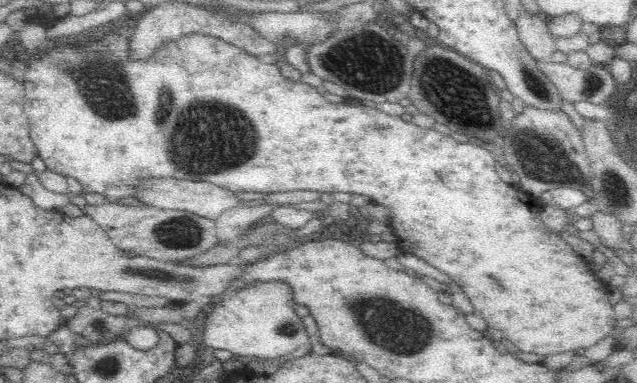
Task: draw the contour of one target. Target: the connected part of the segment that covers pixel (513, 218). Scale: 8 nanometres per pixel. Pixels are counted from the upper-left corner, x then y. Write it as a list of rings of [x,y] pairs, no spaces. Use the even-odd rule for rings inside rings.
[[[189,34],[179,38],[178,40],[173,40],[164,46],[161,46],[148,60],[133,60],[133,58],[129,58],[129,46],[123,47],[123,49],[115,49],[115,45],[111,45],[109,43],[109,39],[105,39],[105,41],[97,41],[89,42],[88,44],[82,46],[72,46],[69,48],[65,46],[61,50],[54,50],[51,47],[43,48],[38,56],[32,58],[30,62],[26,65],[25,70],[25,115],[28,117],[29,122],[29,135],[35,147],[37,148],[37,155],[41,157],[46,165],[46,169],[59,175],[65,176],[67,179],[70,177],[74,177],[81,185],[82,190],[85,193],[93,193],[93,194],[101,194],[104,196],[103,199],[107,199],[106,203],[113,203],[115,205],[119,205],[122,199],[128,197],[134,197],[134,193],[136,192],[136,185],[143,180],[150,179],[161,179],[161,178],[175,178],[175,179],[185,179],[189,181],[206,181],[212,183],[213,185],[218,185],[219,187],[223,187],[233,192],[244,192],[244,191],[261,191],[261,193],[277,193],[277,192],[291,192],[301,189],[309,189],[309,191],[321,191],[325,194],[325,197],[328,198],[334,191],[343,191],[343,193],[359,193],[359,195],[365,195],[367,199],[371,201],[371,208],[376,212],[380,212],[382,210],[386,210],[391,212],[393,219],[391,221],[391,227],[395,229],[395,233],[397,234],[397,243],[402,249],[403,253],[412,254],[414,256],[419,257],[419,259],[423,259],[436,267],[439,271],[447,274],[449,278],[453,281],[457,282],[459,286],[461,286],[461,290],[466,293],[467,297],[471,299],[471,303],[474,307],[474,312],[479,314],[485,321],[488,323],[490,332],[497,336],[501,336],[501,331],[505,333],[505,339],[509,339],[515,347],[519,347],[521,351],[525,351],[525,353],[535,353],[536,355],[541,355],[543,358],[547,355],[559,355],[559,353],[566,353],[567,351],[575,352],[578,349],[591,348],[599,343],[601,339],[607,337],[610,333],[612,333],[617,325],[618,318],[616,317],[616,313],[614,312],[614,305],[609,301],[609,297],[607,296],[607,292],[610,290],[610,286],[600,282],[595,278],[595,273],[590,272],[587,269],[586,259],[575,252],[571,245],[568,245],[559,234],[555,234],[553,231],[549,230],[542,223],[540,212],[542,209],[541,200],[539,198],[533,197],[532,194],[523,193],[523,191],[519,191],[519,189],[515,189],[515,187],[509,187],[507,183],[503,183],[499,177],[497,177],[497,173],[495,173],[495,159],[493,159],[493,155],[487,151],[487,149],[483,149],[483,147],[477,147],[477,145],[471,145],[471,143],[457,143],[455,139],[451,139],[451,137],[447,137],[447,135],[441,135],[441,133],[437,133],[436,130],[431,129],[423,129],[417,125],[415,125],[410,118],[405,116],[391,116],[387,113],[379,110],[378,108],[372,107],[368,103],[362,103],[361,105],[349,105],[346,102],[342,103],[329,103],[329,101],[325,101],[319,93],[317,93],[317,83],[306,84],[298,81],[290,81],[285,78],[279,72],[279,67],[275,67],[275,65],[265,65],[265,63],[261,63],[261,61],[257,61],[257,57],[249,55],[247,52],[233,46],[233,44],[229,44],[229,42],[225,42],[217,37],[204,36],[201,34]]]

